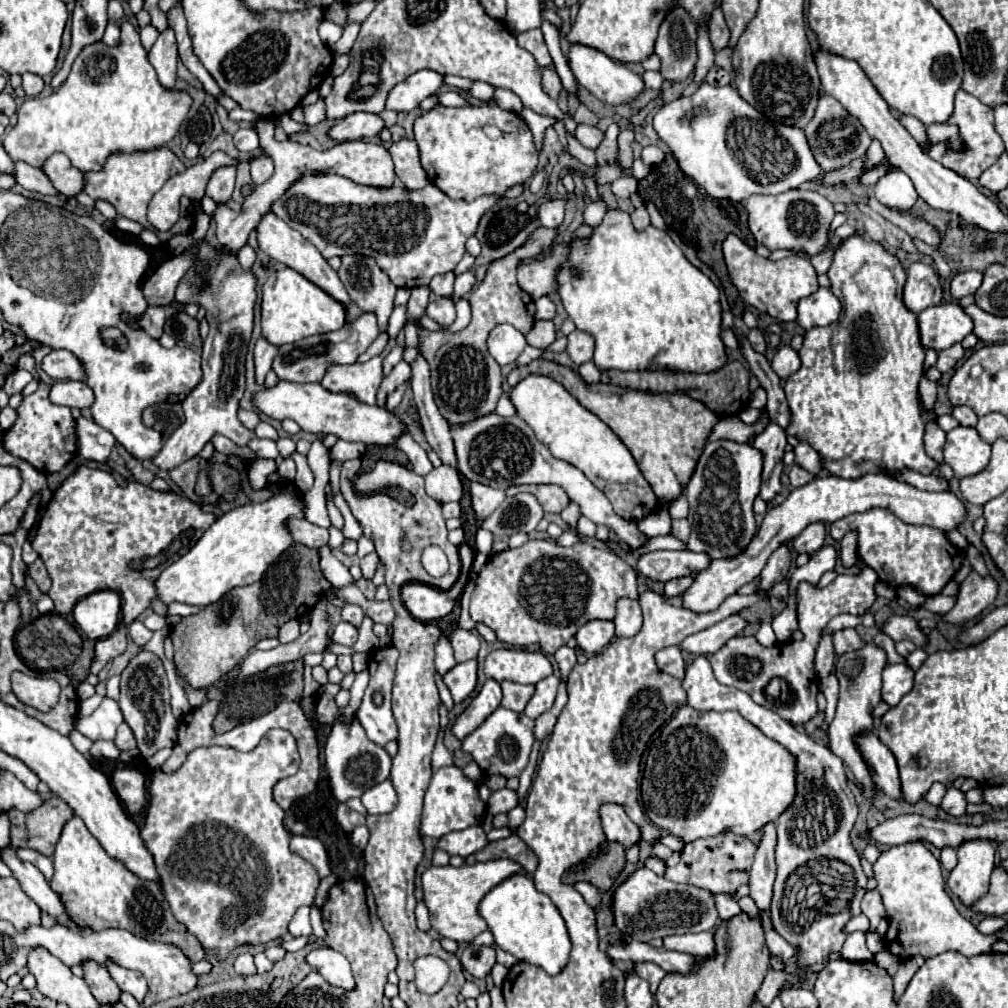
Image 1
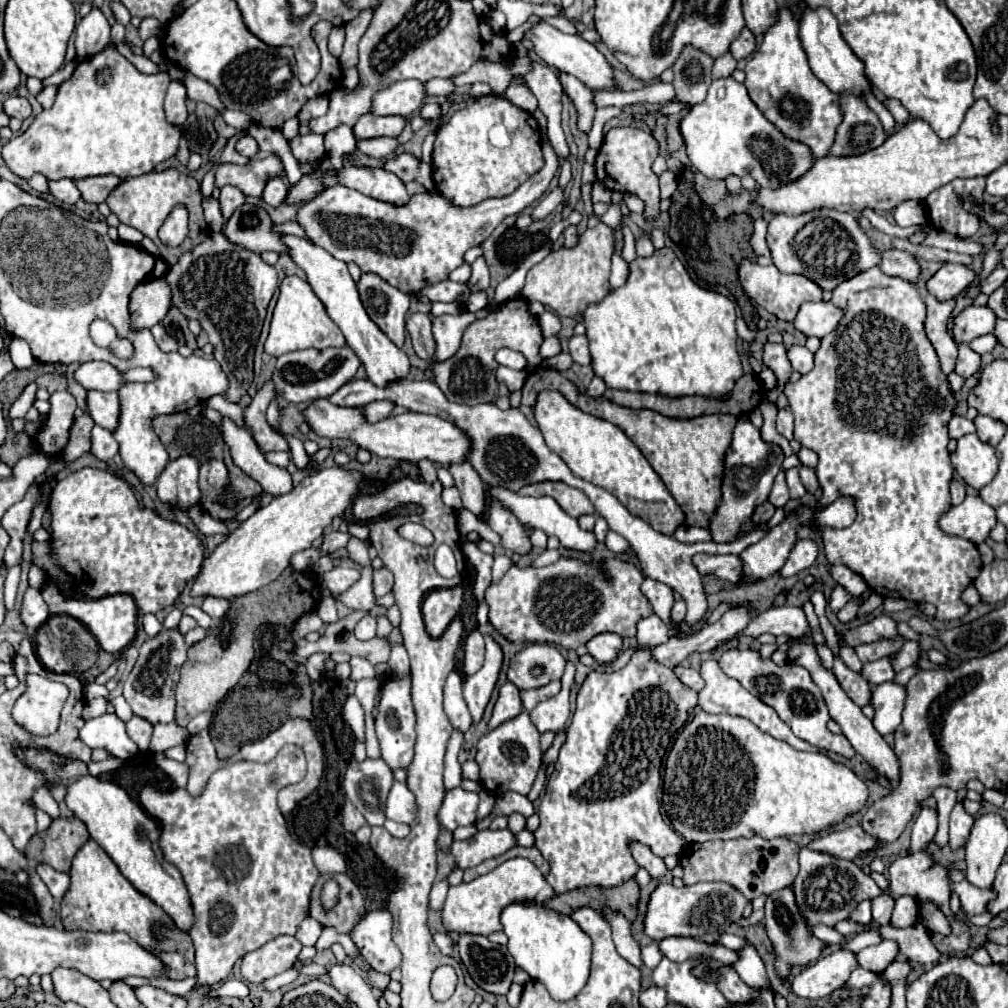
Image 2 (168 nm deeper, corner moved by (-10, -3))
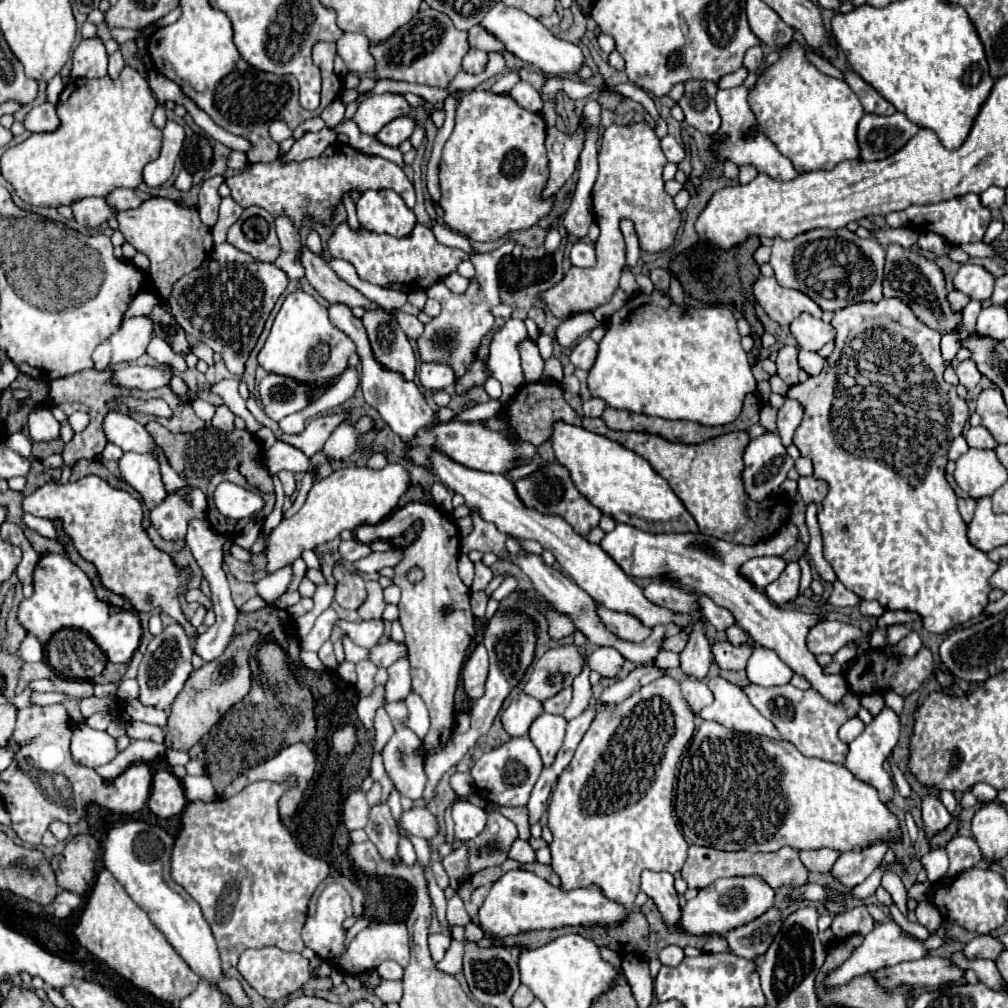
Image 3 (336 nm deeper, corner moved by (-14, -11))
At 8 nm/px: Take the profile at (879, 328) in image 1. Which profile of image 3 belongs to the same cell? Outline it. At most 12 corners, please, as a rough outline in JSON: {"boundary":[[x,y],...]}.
{"boundary":[[899,299],[793,385],[823,555],[947,633],[999,567],[945,481],[969,409]]}

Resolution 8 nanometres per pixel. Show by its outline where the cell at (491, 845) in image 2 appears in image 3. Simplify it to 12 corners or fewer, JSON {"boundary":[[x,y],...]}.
{"boundary":[[517,839],[509,857],[519,863],[533,863],[535,849]]}

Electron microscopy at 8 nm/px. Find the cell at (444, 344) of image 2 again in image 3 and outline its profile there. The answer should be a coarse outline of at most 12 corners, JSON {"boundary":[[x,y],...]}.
{"boundary":[[423,363],[419,381],[427,391],[455,383],[447,365]]}

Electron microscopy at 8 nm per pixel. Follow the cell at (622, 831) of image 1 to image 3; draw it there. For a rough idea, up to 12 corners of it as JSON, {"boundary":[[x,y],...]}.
{"boundary":[[643,871],[641,891],[655,901],[667,929],[679,929],[673,875]]}

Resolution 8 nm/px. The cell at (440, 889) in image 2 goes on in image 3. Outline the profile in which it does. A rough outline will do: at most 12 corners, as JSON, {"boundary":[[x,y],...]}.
{"boundary":[[467,843],[441,859],[457,889],[467,867]]}

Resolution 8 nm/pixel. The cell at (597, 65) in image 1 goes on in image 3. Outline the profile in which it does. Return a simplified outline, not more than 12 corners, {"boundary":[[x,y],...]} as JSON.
{"boundary":[[497,3],[481,21],[507,53],[543,73],[575,73],[579,45]]}

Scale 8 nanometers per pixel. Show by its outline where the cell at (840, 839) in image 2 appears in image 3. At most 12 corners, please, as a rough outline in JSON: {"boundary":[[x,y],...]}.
{"boundary":[[831,849],[799,851],[811,873],[829,873],[839,853]]}

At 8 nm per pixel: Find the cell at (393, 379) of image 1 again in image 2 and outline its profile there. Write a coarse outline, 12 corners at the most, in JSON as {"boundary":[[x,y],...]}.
{"boundary":[[373,401],[365,405],[371,423],[389,417],[393,401]]}

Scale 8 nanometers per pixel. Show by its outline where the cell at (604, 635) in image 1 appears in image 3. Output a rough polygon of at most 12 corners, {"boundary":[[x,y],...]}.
{"boundary":[[595,647],[589,667],[613,679],[623,665],[623,655],[611,647]]}

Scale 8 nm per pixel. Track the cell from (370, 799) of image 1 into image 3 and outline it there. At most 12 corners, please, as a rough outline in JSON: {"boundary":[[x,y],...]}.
{"boundary":[[427,807],[403,813],[401,825],[417,837],[433,839],[439,821]]}

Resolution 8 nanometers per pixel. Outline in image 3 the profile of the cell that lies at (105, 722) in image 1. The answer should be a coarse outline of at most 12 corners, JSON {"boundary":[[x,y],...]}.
{"boundary":[[87,725],[73,727],[75,763],[95,769],[117,755],[115,739]]}

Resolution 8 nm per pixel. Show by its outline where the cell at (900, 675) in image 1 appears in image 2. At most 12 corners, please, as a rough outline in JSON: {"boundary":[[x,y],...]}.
{"boundary":[[895,681],[873,689],[873,725],[881,735],[901,723],[907,687]]}

